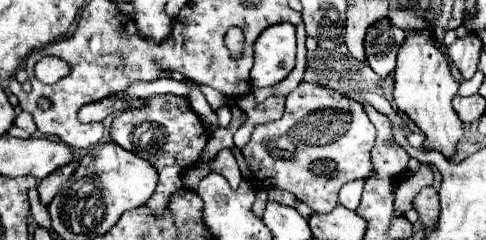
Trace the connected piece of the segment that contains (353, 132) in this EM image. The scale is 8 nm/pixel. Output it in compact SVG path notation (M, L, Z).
M333 92L333 102L347 102L343 108L323 108L323 110L307 110L301 108L301 104L291 102L287 98L287 108L281 120L273 124L263 124L255 128L251 142L241 150L247 164L253 170L253 180L255 182L269 182L269 186L281 188L285 192L291 192L305 204L309 204L315 212L331 212L339 200L337 192L343 184L357 180L357 178L367 178L371 176L371 148L375 142L375 126L369 122L369 116L365 114L363 106L355 100L343 98L341 94Z

